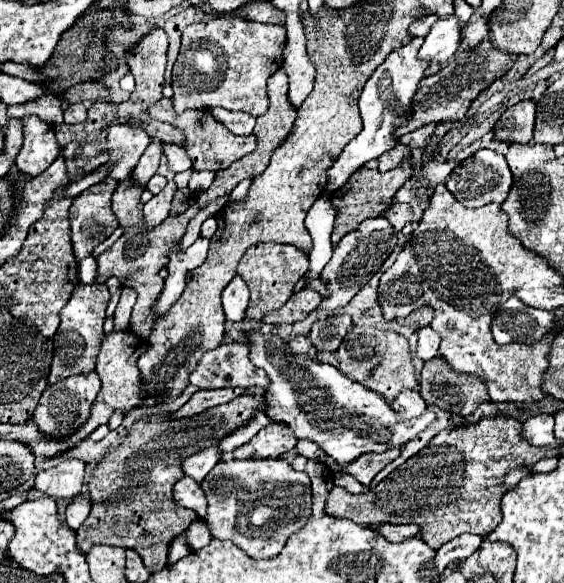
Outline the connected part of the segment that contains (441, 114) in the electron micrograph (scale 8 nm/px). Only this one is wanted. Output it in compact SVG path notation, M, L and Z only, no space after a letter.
M483 39L477 47L465 49L463 53L459 53L459 57L455 57L445 69L425 77L421 81L421 87L415 95L413 101L413 117L409 119L409 123L405 127L399 127L395 131L397 137L403 137L405 133L411 133L427 123L445 123L445 121L461 121L471 105L471 101L485 91L495 79L503 77L515 63L517 57L509 57L509 53L499 53L499 49L493 45L493 41Z

